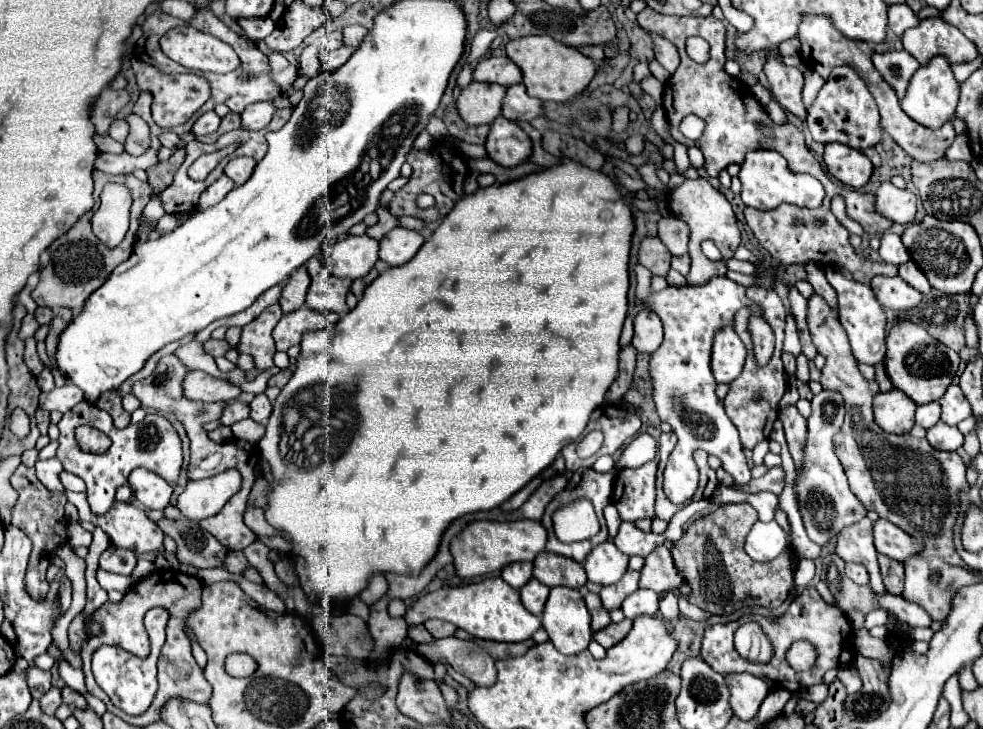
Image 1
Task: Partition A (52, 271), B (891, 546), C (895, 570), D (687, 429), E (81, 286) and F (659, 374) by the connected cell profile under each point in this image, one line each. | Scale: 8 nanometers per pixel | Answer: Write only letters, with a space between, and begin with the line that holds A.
A E
B
C
D F

